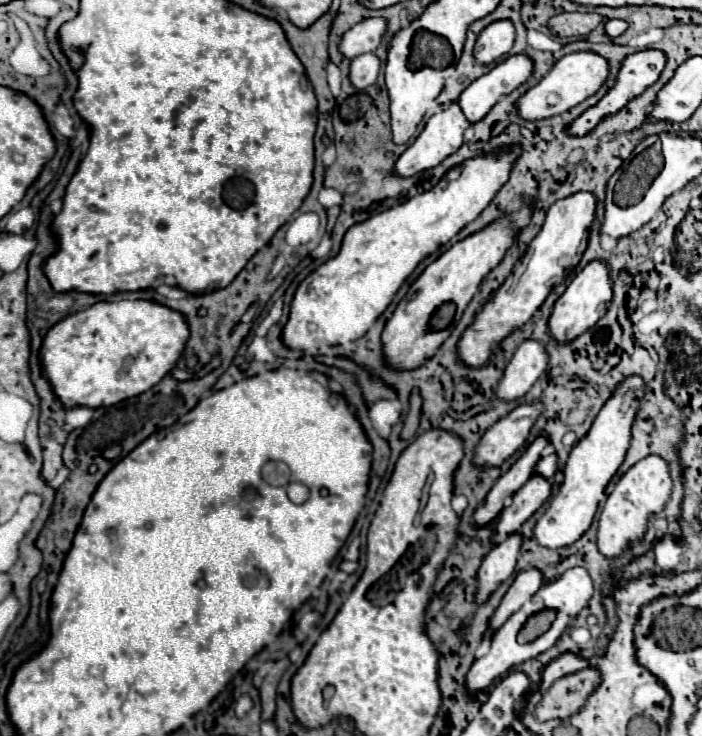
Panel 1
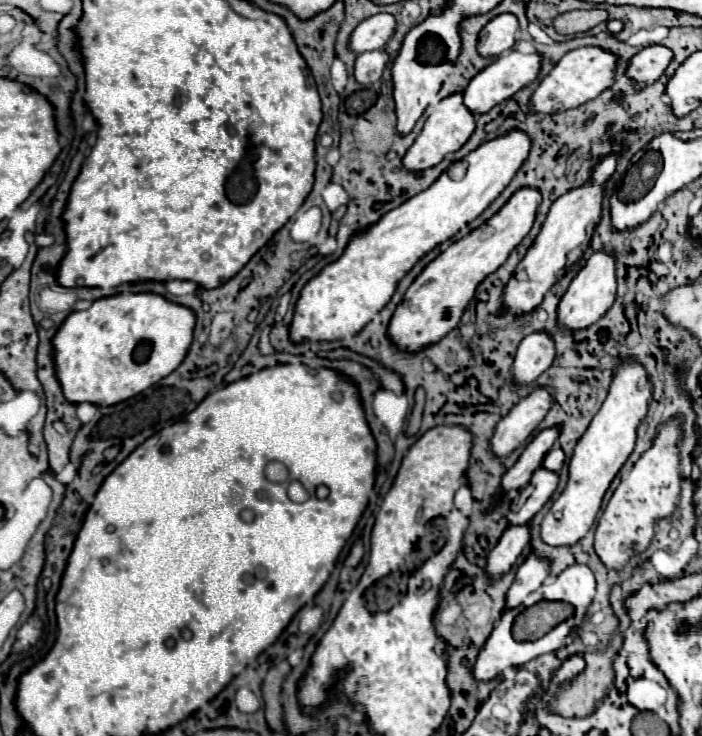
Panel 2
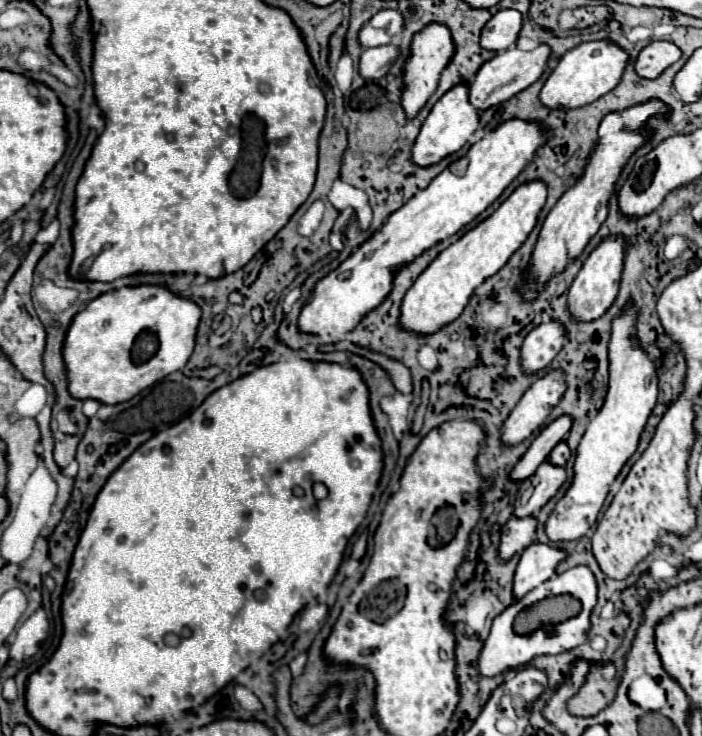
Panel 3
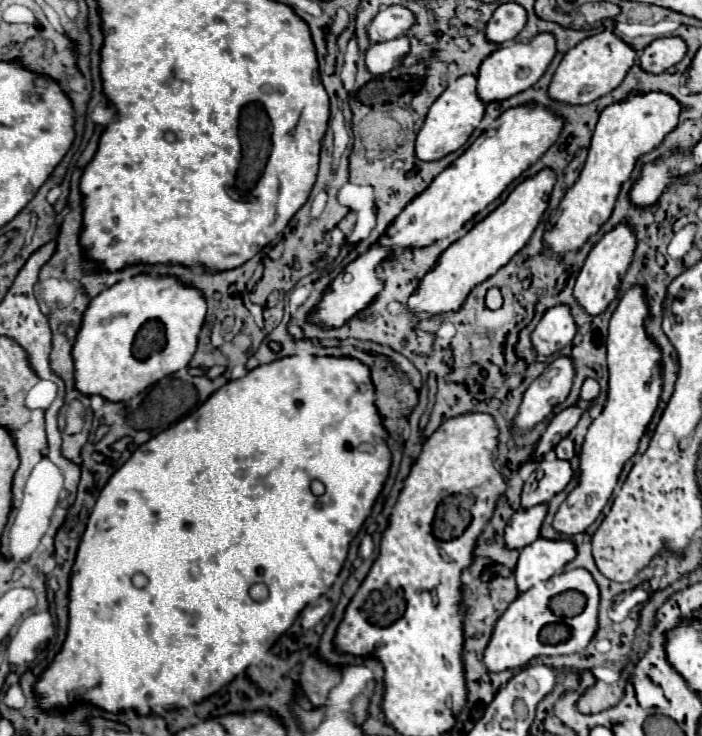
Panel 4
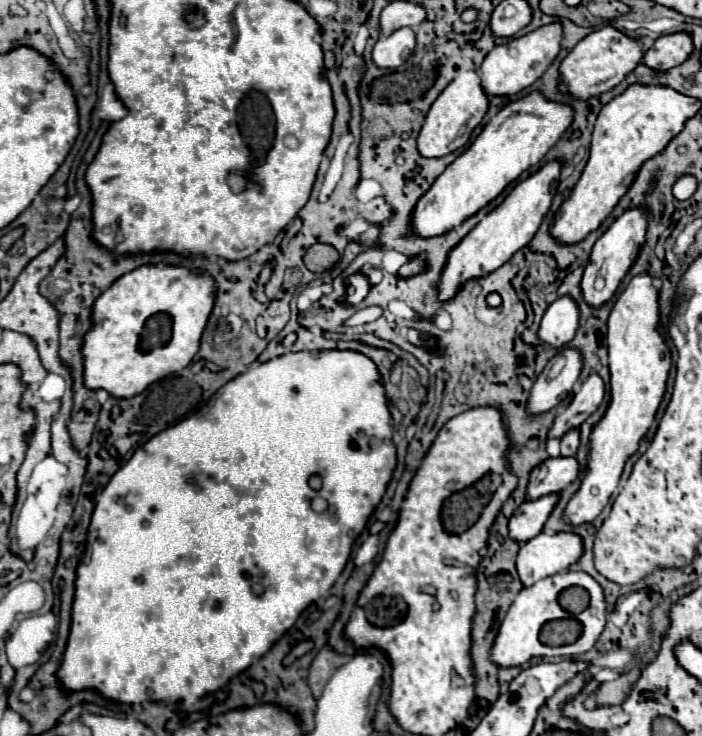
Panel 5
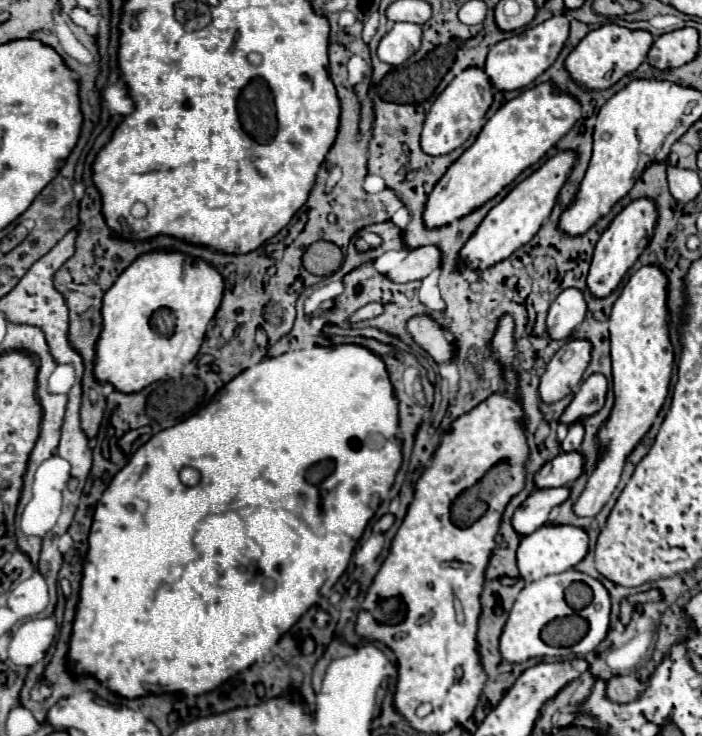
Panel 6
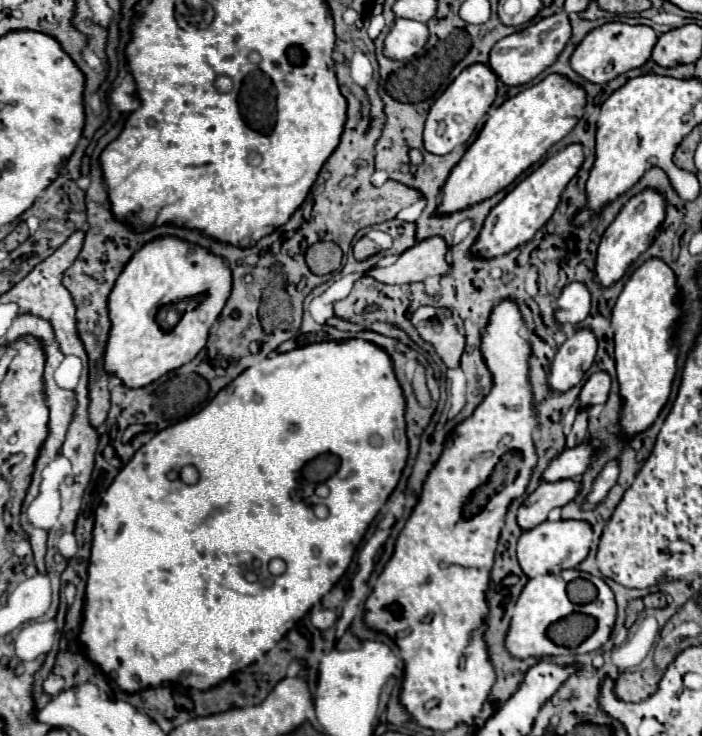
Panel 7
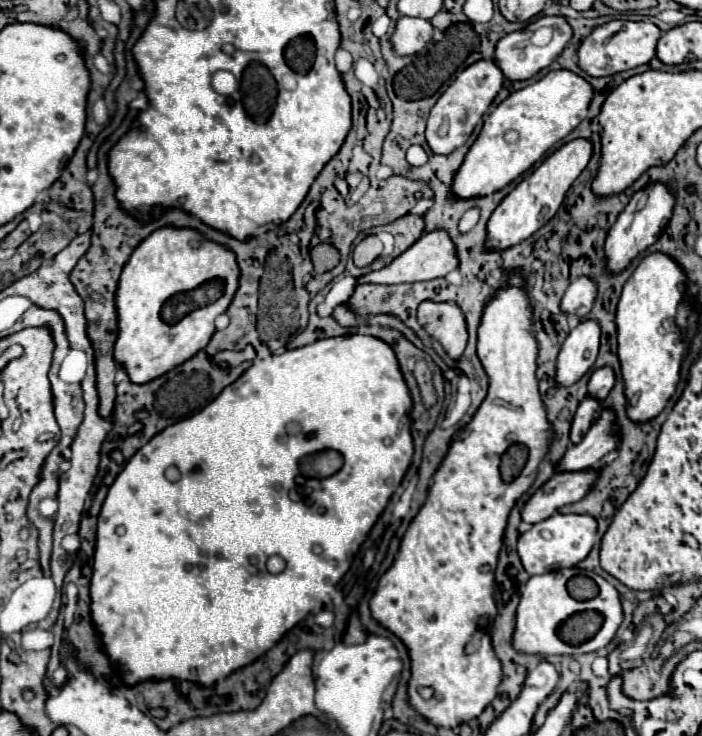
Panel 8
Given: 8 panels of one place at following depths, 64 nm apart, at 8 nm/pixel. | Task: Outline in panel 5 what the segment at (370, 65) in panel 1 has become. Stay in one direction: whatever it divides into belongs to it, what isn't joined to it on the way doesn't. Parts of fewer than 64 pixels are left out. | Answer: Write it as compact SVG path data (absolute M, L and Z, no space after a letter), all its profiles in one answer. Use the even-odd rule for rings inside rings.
M408 26L394 30L390 36L380 36L372 50L372 60L380 68L396 70L416 50L416 32Z

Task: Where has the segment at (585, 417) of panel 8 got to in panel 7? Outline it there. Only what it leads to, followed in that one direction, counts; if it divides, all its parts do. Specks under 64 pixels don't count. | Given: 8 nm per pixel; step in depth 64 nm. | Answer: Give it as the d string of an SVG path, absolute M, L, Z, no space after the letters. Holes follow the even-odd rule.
M582 408L572 424L572 430L566 438L566 446L568 448L574 448L576 444L580 444L584 438L588 436L588 408Z

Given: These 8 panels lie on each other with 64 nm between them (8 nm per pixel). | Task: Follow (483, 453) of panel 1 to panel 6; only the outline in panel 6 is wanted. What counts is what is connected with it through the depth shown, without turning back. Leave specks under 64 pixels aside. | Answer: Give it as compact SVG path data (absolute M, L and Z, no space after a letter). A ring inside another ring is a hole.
M572 338L566 342L554 358L548 362L546 374L540 378L540 398L544 402L562 400L580 384L584 370L592 358L592 344L584 338Z

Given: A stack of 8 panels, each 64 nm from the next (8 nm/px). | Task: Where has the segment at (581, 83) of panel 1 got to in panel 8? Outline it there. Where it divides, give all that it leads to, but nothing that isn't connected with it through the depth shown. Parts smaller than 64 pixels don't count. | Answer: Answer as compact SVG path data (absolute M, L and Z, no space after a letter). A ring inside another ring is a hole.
M612 20L600 28L594 28L594 32L584 38L584 44L578 48L578 66L584 72L590 76L612 76L616 72L648 64L656 56L656 42L662 32L654 22L626 22L626 30L622 26L622 20Z

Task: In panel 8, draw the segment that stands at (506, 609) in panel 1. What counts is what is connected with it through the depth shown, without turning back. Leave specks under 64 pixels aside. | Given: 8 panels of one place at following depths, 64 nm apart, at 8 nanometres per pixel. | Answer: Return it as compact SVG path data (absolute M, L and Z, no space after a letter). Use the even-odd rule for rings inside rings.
M556 514L520 534L518 554L528 574L544 574L558 568L576 566L594 546L598 522L590 514Z

